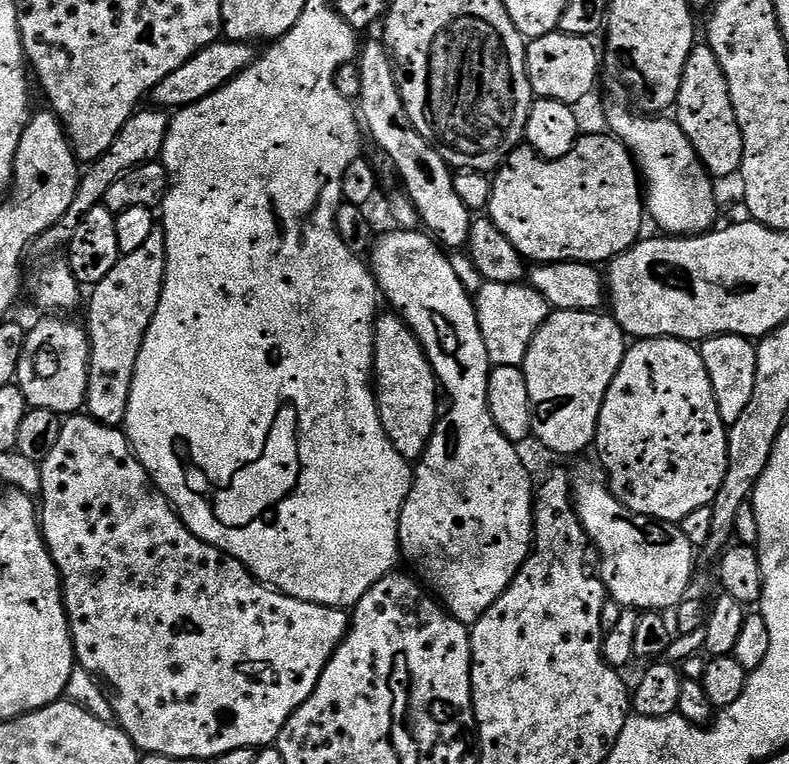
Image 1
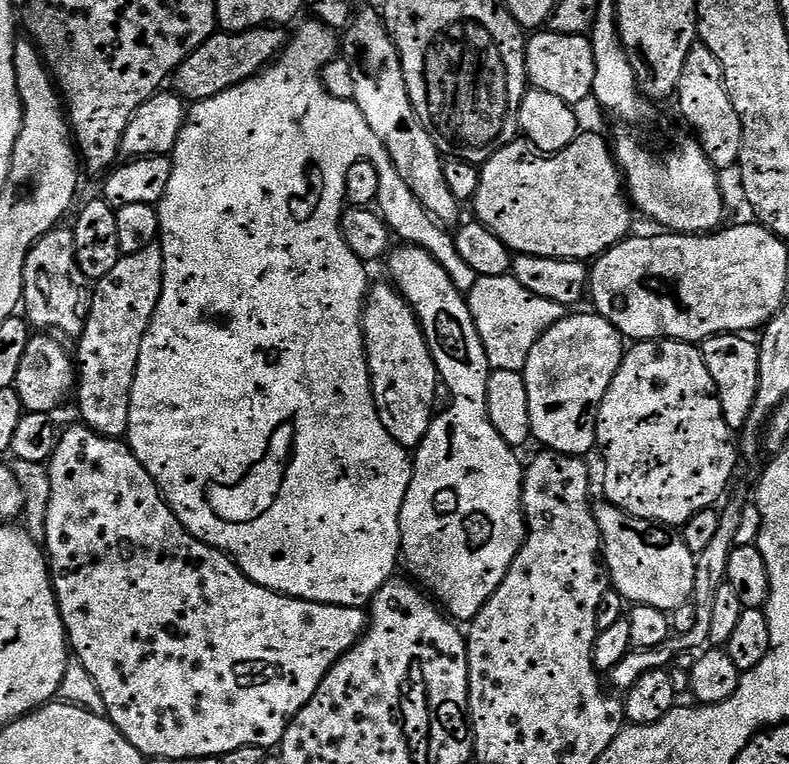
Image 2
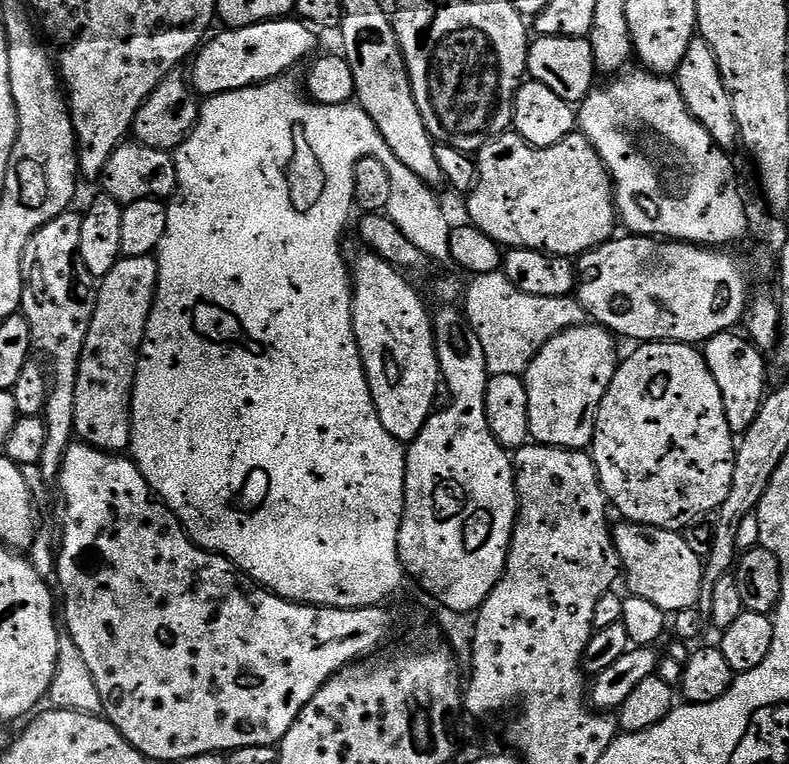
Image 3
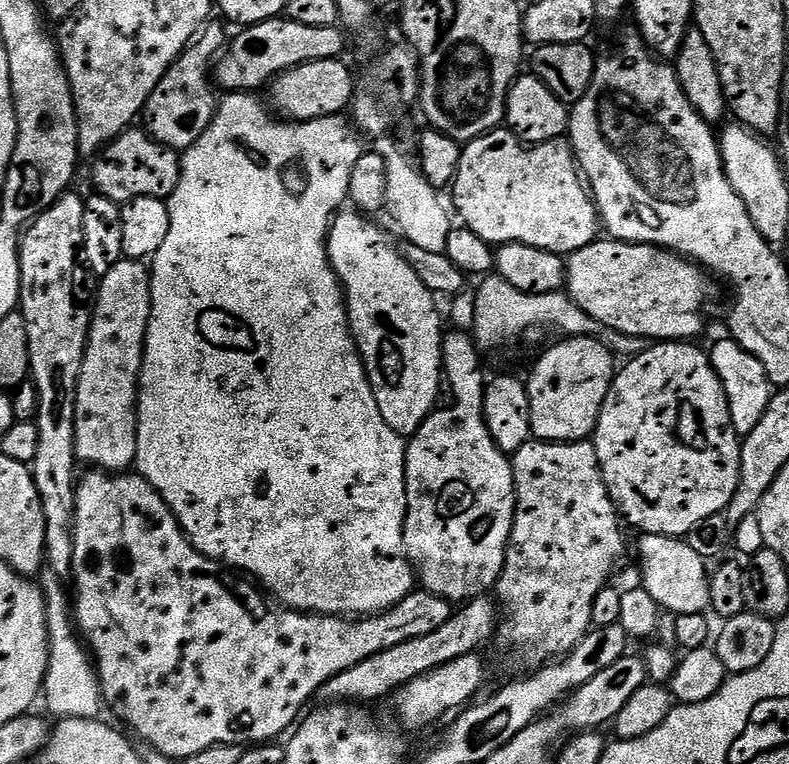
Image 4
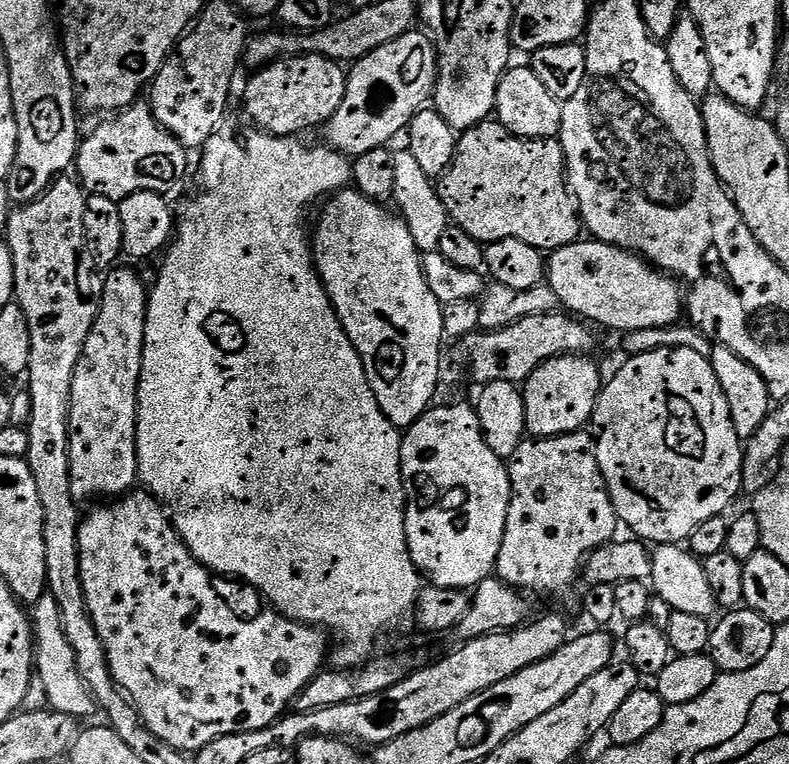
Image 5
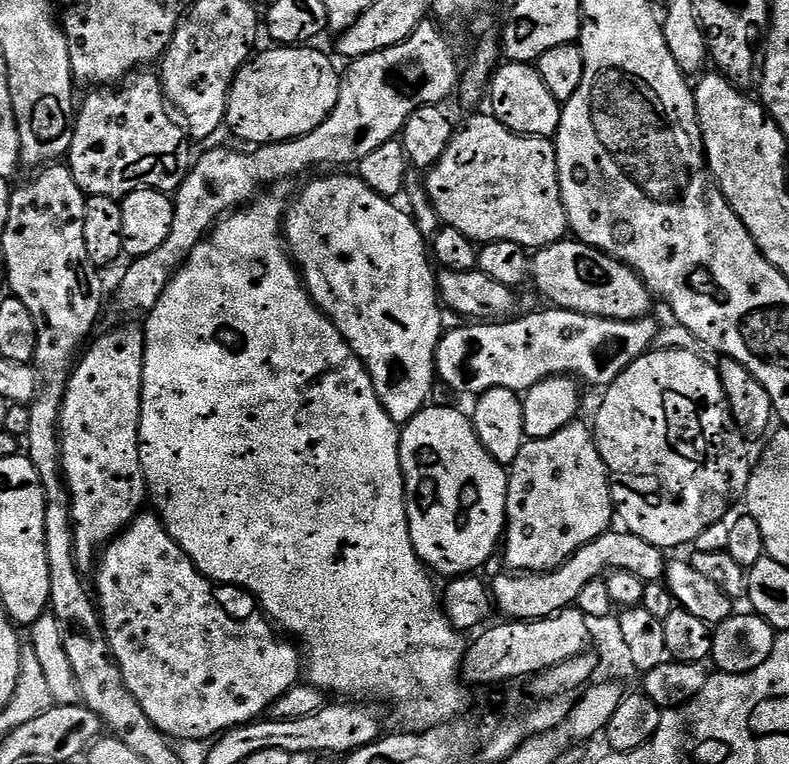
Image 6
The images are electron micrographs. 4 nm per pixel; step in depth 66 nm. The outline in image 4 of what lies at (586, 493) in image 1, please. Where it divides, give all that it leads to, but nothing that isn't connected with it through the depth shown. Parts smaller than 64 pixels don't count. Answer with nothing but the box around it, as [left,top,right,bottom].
[640,534,710,614]

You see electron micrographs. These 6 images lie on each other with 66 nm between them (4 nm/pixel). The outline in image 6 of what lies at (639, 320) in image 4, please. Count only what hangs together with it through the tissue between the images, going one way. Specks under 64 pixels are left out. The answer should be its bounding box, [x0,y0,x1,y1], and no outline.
[530,238,654,320]

